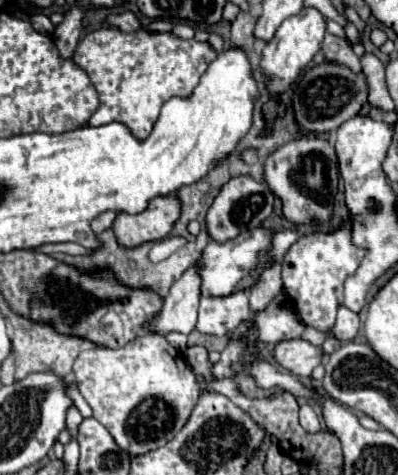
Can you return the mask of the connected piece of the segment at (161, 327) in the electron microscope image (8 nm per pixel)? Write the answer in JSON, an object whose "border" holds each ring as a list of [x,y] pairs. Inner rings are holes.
{"border":[[[193,265],[187,269],[179,281],[173,283],[169,295],[165,297],[163,311],[153,321],[153,333],[167,335],[169,331],[179,331],[189,335],[195,329],[197,321],[197,307],[201,297],[201,267]]]}

